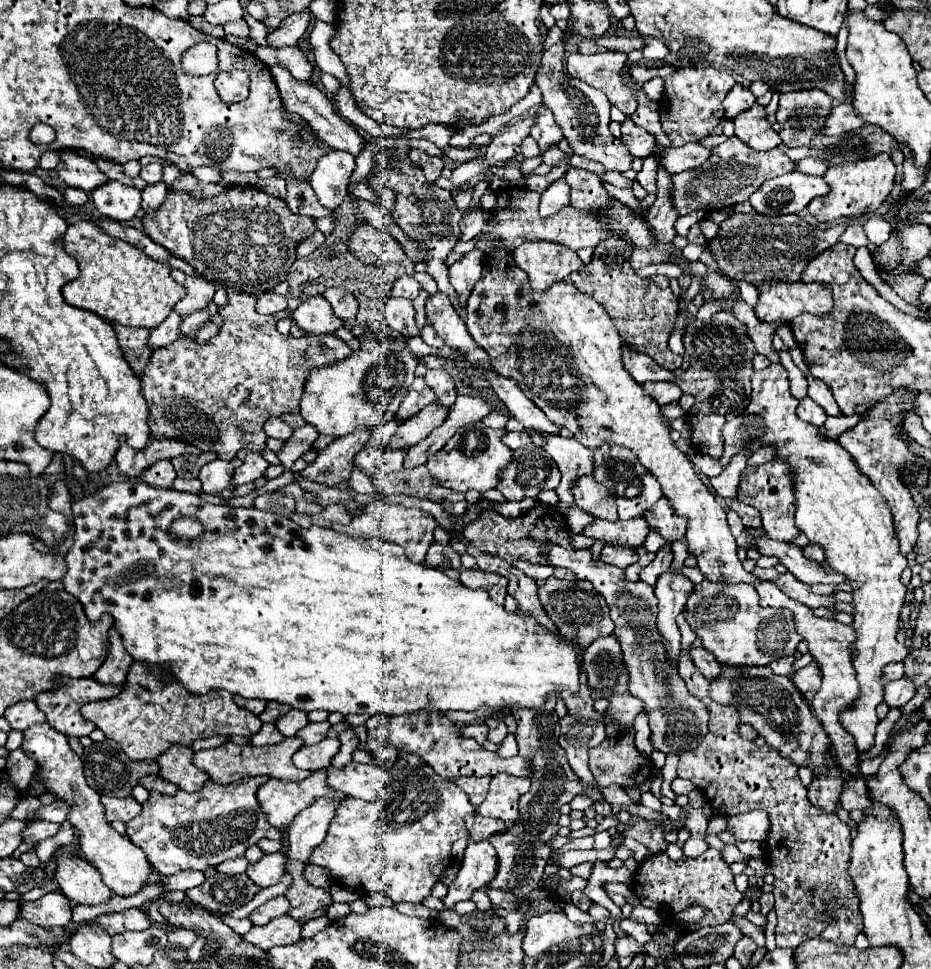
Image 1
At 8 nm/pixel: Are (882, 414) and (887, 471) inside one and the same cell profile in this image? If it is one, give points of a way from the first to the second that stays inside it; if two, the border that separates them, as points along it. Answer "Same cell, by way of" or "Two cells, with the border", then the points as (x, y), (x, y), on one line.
Same cell, by way of (887, 443)

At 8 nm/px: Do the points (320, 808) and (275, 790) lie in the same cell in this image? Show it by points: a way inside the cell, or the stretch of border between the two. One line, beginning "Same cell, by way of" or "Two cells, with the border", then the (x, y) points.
Two cells, with the border (286, 830), (289, 828), (290, 822), (303, 809), (311, 805), (314, 798), (326, 797), (340, 798), (342, 800)

